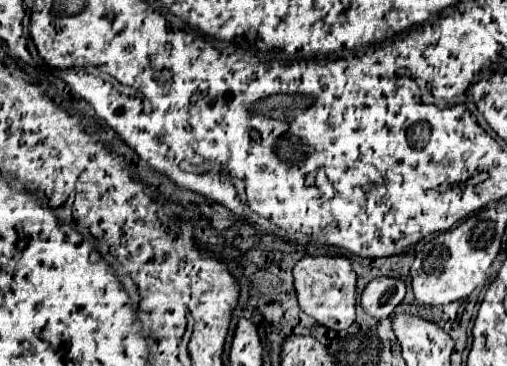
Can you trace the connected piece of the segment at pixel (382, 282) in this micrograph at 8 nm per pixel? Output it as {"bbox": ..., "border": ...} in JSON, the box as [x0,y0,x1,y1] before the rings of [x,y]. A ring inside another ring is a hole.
{"bbox":[361,277,405,317],"border":[[[375,277],[361,293],[363,309],[373,317],[389,317],[405,297],[405,283],[395,277]]]}

